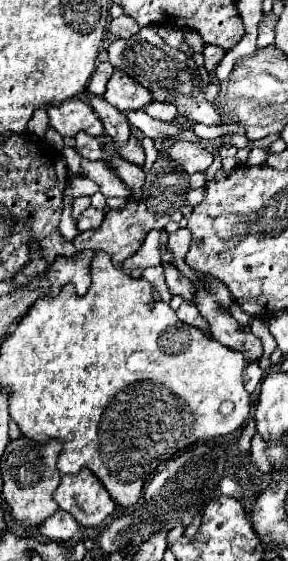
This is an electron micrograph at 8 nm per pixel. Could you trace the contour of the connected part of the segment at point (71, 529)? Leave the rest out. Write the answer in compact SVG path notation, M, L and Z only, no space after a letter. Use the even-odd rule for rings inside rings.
M57 510L45 524L39 526L39 532L45 538L49 538L49 540L61 540L61 542L71 540L73 534L77 534L79 530L81 530L81 526L65 510Z

